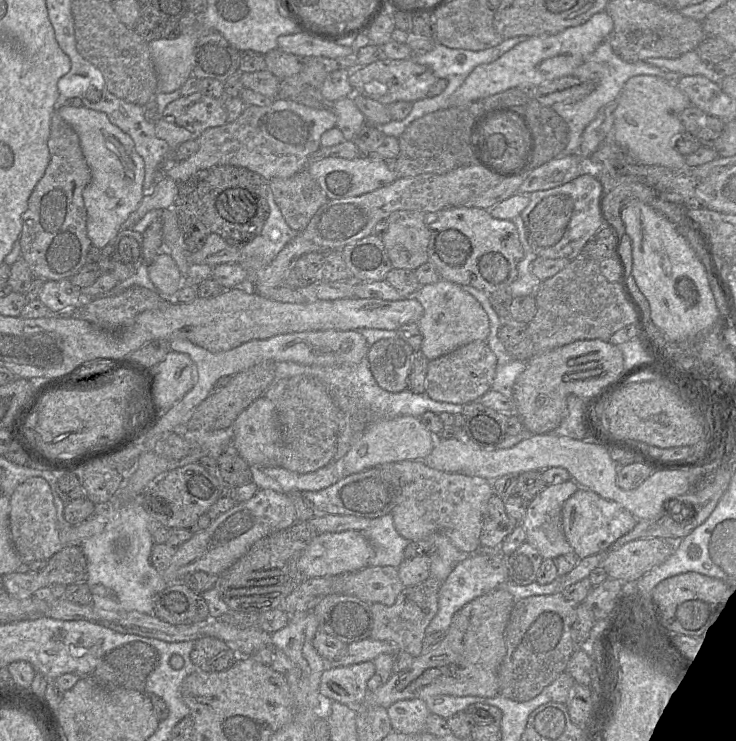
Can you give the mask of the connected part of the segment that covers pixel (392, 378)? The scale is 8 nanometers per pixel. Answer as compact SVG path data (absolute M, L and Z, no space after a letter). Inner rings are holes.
M400 337L370 345L367 359L377 384L390 392L407 389L413 354L412 347Z

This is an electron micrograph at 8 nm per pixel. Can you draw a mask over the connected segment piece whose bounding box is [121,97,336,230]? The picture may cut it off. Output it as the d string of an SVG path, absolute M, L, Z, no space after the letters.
M278 97L268 106L247 105L235 121L205 130L197 138L198 150L193 155L163 168L158 181L145 193L121 229L133 230L134 225L151 210L172 208L179 187L196 172L213 166L242 167L267 181L289 178L306 168L308 157L321 147L322 134L335 126L336 115L331 108L311 108Z

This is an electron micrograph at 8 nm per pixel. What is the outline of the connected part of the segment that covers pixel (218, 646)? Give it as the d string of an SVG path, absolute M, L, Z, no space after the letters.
M205 637L194 642L190 659L201 671L212 673L230 668L239 658L224 641Z

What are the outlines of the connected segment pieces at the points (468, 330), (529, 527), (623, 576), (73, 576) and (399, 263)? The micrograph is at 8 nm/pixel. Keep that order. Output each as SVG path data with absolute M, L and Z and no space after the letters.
M440 279L435 284L420 286L413 297L423 307L423 315L417 325L423 337L420 352L429 361L471 342L486 342L489 335L488 315L480 303L459 285Z
M571 480L561 484L547 485L528 504L526 516L520 525L525 530L526 541L537 549L543 559L555 559L561 555L574 553L563 531L561 511L564 502L577 490L575 483Z
M655 537L630 541L608 553L599 566L607 572L608 577L623 584L637 581L664 563L676 550L678 540Z
M62 546L47 561L49 585L86 583L87 577L87 559L80 546Z
M400 210L391 213L381 239L393 268L415 271L429 261L429 233L424 213Z

